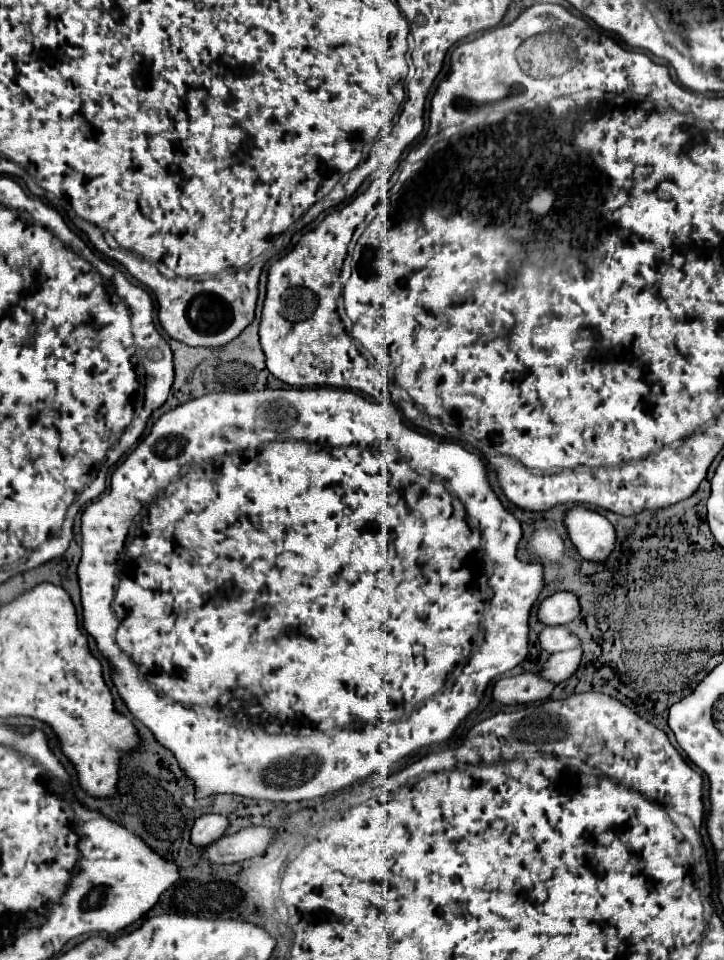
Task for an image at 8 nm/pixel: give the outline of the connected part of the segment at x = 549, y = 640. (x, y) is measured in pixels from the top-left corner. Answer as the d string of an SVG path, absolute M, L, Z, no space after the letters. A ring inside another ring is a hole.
M564 626L544 628L540 632L538 640L540 640L540 648L550 652L550 654L552 652L562 652L562 650L572 650L572 648L576 648L580 644L580 640L574 634L570 634Z

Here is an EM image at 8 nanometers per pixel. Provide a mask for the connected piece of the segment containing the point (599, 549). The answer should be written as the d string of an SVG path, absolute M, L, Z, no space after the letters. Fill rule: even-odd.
M574 506L564 512L564 528L586 560L606 560L614 548L614 528L612 524L598 512L588 510L584 506Z

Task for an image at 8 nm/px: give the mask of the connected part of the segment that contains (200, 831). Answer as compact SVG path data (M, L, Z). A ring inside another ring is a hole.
M204 814L196 820L192 828L192 842L196 846L208 846L210 842L224 836L226 828L230 826L230 820L222 814Z

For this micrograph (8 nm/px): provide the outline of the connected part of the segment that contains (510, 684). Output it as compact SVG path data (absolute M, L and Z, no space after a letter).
M524 672L510 678L500 678L492 686L492 698L500 704L528 704L550 696L554 684L538 678L538 674Z

